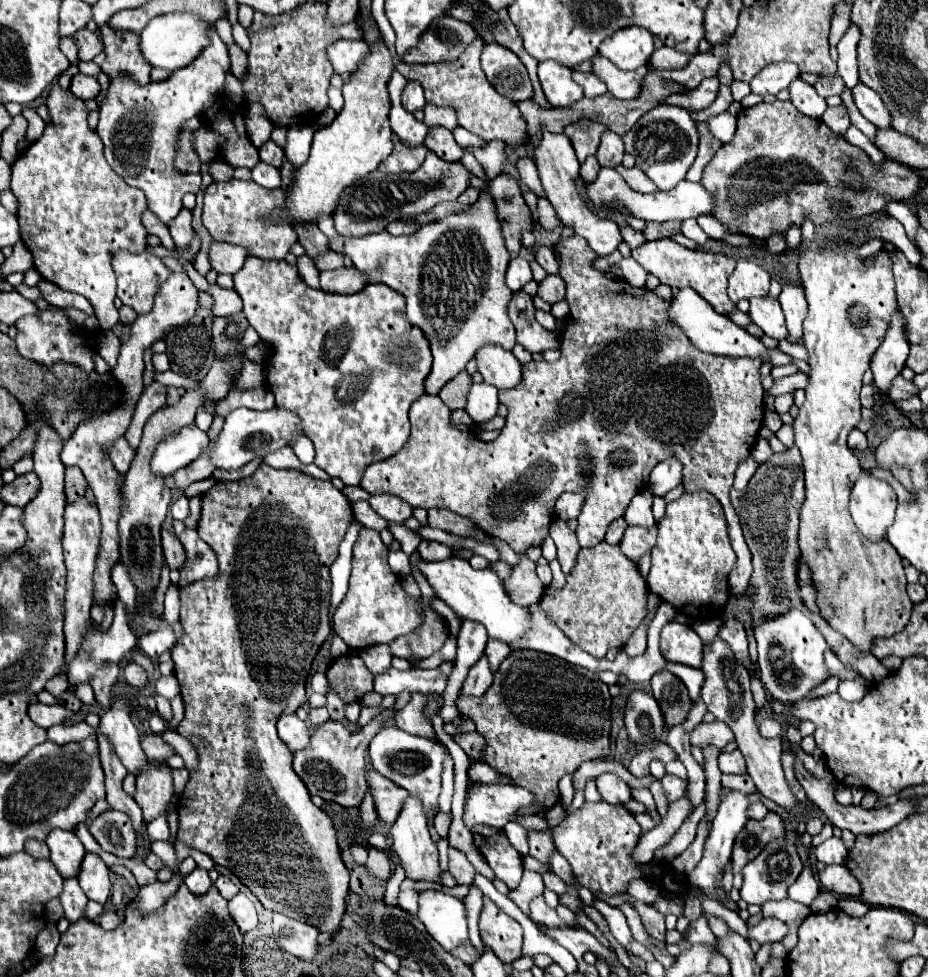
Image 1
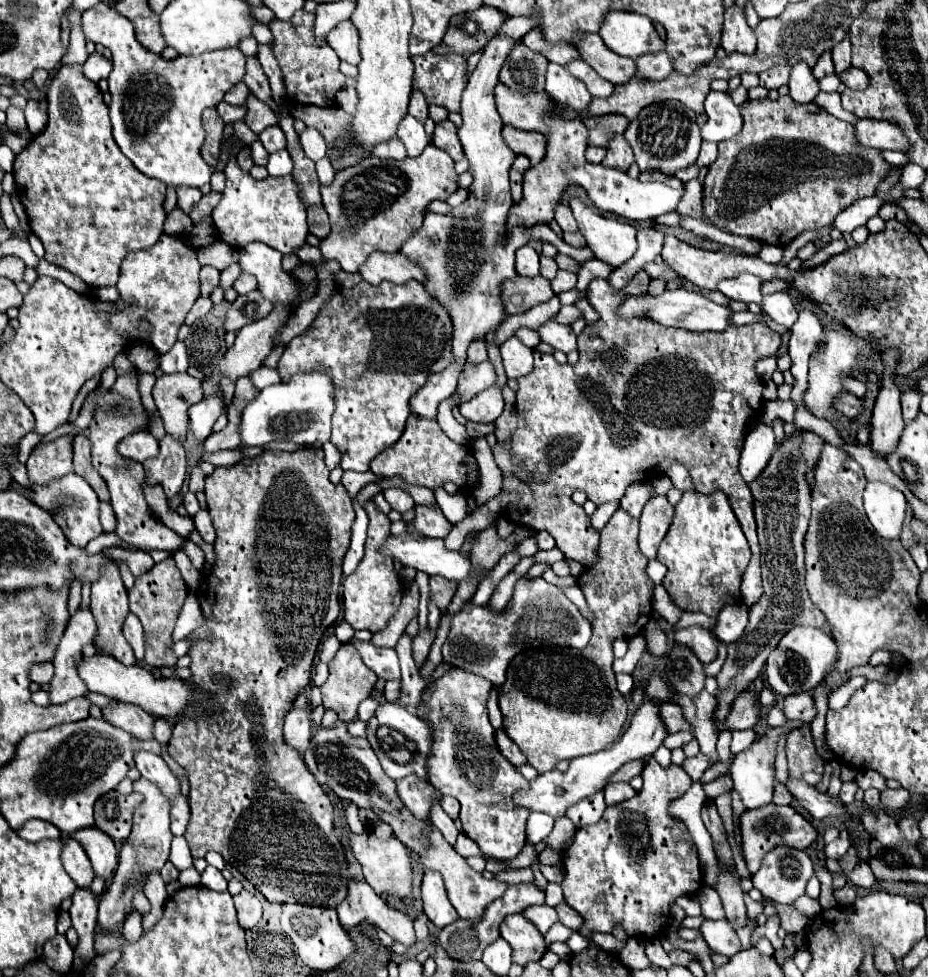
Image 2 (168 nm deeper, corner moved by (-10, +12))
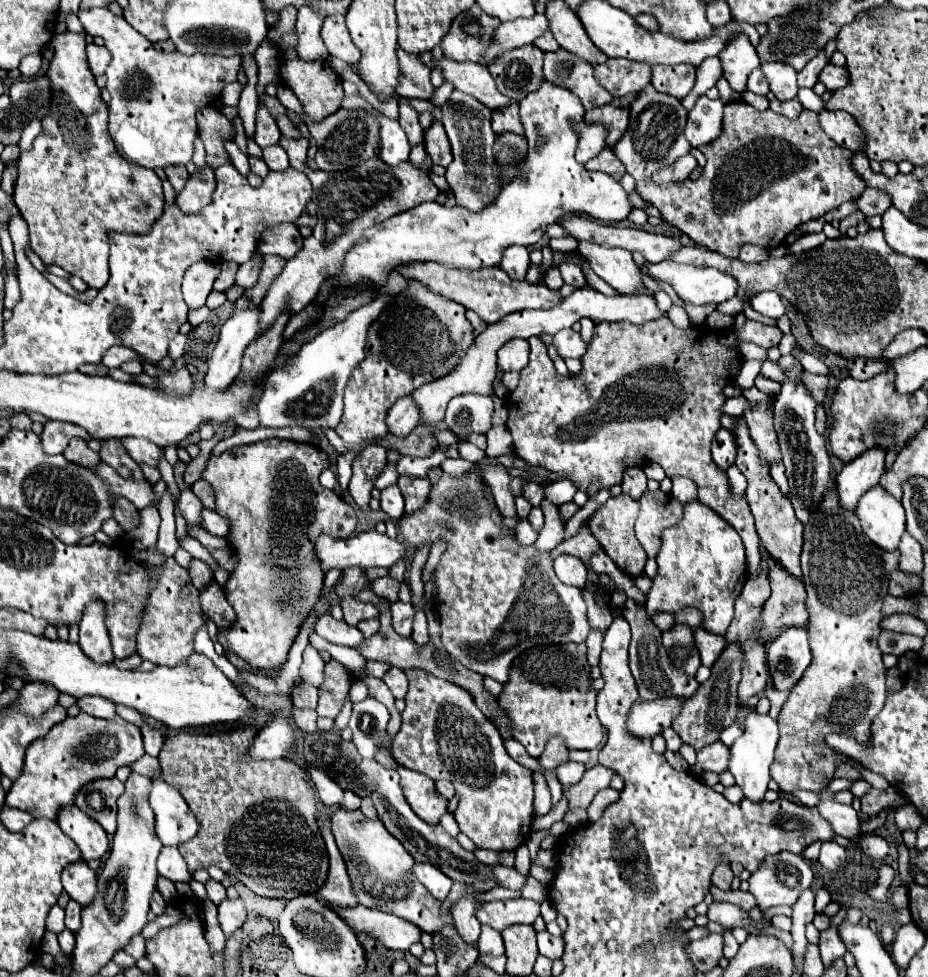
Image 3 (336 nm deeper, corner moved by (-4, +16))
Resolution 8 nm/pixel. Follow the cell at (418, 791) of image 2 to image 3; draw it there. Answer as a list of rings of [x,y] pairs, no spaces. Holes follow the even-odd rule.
[[[401,766],[397,768],[397,772],[401,776],[401,788],[405,792],[405,798],[413,812],[429,824],[439,824],[439,818],[449,810],[447,800],[437,792],[435,782],[421,772],[413,772]]]

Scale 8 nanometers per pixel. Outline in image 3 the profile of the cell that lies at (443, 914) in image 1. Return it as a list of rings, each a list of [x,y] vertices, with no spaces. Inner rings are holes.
[[[417,862],[413,866],[413,874],[416,878],[421,880],[421,884],[437,898],[437,900],[445,900],[451,886],[453,886],[453,880],[449,876],[445,876],[437,866],[433,864],[425,864],[425,862]]]

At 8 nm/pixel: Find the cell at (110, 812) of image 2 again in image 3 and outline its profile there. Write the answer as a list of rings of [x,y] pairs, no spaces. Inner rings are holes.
[[[117,778],[91,780],[75,794],[75,806],[97,820],[111,836],[117,828],[117,796],[121,796],[123,790],[125,786]]]

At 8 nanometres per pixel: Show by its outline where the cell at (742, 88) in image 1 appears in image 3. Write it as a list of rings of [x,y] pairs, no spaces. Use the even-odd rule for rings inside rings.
[[[739,36],[737,40],[731,40],[727,48],[719,54],[719,60],[723,64],[723,76],[735,92],[745,92],[749,74],[761,64],[747,36]]]

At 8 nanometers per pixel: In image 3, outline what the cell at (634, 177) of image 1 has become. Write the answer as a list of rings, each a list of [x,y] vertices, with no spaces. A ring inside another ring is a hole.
[[[743,100],[725,104],[721,134],[701,146],[707,164],[697,180],[681,184],[657,186],[653,180],[637,184],[637,192],[659,208],[663,220],[687,234],[695,244],[719,252],[731,260],[739,258],[739,246],[755,244],[761,248],[777,248],[789,232],[799,224],[821,218],[829,210],[839,208],[843,202],[857,200],[865,190],[865,182],[849,168],[851,152],[837,146],[817,124],[817,112],[803,110],[797,120],[789,120],[773,110],[759,112]]]

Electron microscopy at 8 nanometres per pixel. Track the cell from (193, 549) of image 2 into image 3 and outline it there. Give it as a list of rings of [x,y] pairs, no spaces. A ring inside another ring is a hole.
[[[193,560],[191,568],[189,568],[189,576],[195,588],[203,590],[207,584],[213,582],[213,570],[207,564],[201,564],[201,560]]]

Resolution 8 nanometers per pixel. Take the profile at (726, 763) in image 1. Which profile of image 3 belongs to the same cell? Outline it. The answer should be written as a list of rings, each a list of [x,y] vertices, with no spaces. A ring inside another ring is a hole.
[[[731,724],[731,726],[721,734],[721,742],[723,742],[725,746],[731,746],[741,734],[743,734],[743,730],[741,730],[737,724]]]

